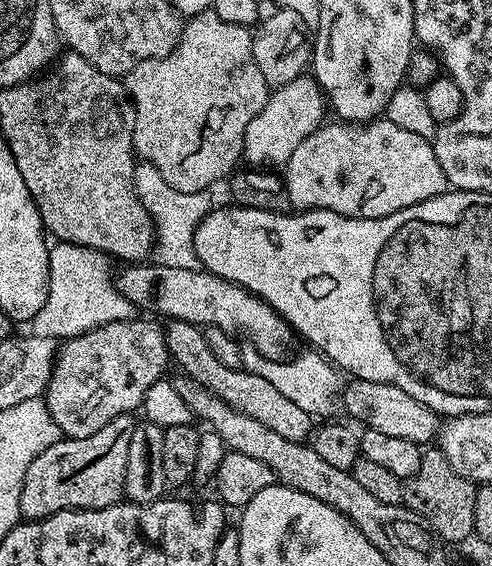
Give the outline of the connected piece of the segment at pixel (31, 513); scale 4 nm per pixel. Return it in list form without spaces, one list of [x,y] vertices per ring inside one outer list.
[[[122,414],[105,428],[93,432],[88,438],[63,438],[57,444],[45,448],[29,472],[21,488],[19,513],[24,519],[48,518],[62,510],[96,510],[114,506],[124,497],[123,485],[129,460],[129,440],[133,437],[136,419]]]

